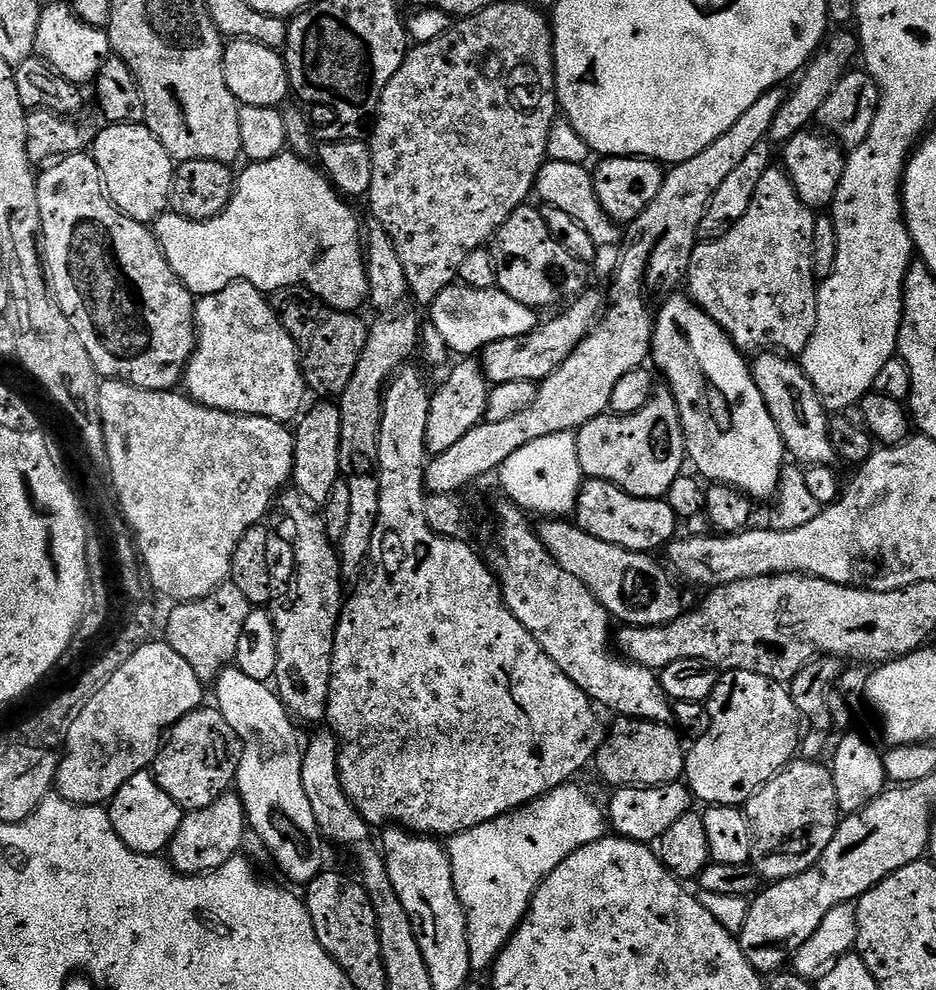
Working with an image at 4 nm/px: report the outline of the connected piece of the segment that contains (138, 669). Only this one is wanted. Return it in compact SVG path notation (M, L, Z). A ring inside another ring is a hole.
M158 638L153 644L141 644L134 654L130 654L130 658L126 658L126 662L122 662L122 666L118 666L114 678L110 678L110 682L106 682L98 694L91 696L74 718L56 765L55 795L71 804L107 805L112 796L118 794L118 790L122 790L130 778L134 778L134 774L147 772L153 767L166 733L183 716L189 716L205 703L204 692L206 685L194 674L193 667L163 639Z

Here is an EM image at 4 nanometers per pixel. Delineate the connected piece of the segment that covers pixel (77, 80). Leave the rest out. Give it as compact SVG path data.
M71 3L47 4L40 10L35 55L43 60L55 75L77 86L91 85L96 79L102 62L113 55L112 43L107 31L82 22L74 14Z

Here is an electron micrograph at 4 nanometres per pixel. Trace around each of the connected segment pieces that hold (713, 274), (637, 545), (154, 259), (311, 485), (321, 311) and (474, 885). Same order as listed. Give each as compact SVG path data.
M773 166L762 174L754 202L750 202L750 210L742 214L738 223L725 236L697 243L692 251L686 277L687 295L720 325L741 352L759 354L765 350L783 350L788 354L799 354L806 350L818 322L818 277L812 262L816 217L817 213L798 198L794 182L790 182L783 167Z
M585 479L581 483L580 493L576 499L574 523L586 534L594 534L594 538L598 538L602 542L610 542L614 546L622 546L631 552L655 553L655 548L661 547L660 549L663 549L677 539L678 536L678 532L676 532L678 518L674 514L674 510L670 510L667 499L634 498L630 494L626 494L618 486L601 480Z
M73 152L71 156L65 156L49 163L44 170L44 173L42 171L39 173L36 181L38 210L40 211L38 252L42 257L44 279L48 281L53 301L70 322L74 334L82 342L86 354L90 354L90 362L94 362L96 371L101 377L125 380L127 384L133 384L136 388L145 388L155 392L167 392L175 389L181 383L184 369L188 367L188 360L192 357L192 351L196 349L196 300L192 292L180 281L178 274L174 274L174 270L170 270L170 262L166 262L166 254L161 250L153 229L147 224L134 222L134 218L122 214L112 205L112 201L108 199L108 193L104 190L104 181L100 178L98 166L91 155L84 152Z
M316 402L312 409L299 417L294 428L296 445L294 446L294 466L291 483L305 496L312 506L323 506L328 503L334 490L334 482L342 479L340 475L340 439L342 438L342 422L340 410L332 402Z
M315 298L307 299L281 307L278 315L290 338L294 338L307 391L317 392L320 398L338 398L354 378L354 366L362 358L369 325L363 324L356 312L340 312Z
M569 782L531 804L458 833L447 841L452 877L468 923L470 966L473 973L487 973L498 954L528 912L540 883L574 850L598 842L606 834L606 812L576 785Z

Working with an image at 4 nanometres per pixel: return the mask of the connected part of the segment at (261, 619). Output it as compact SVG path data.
M252 610L243 623L242 634L237 638L235 666L223 668L214 682L216 688L216 707L226 718L230 728L235 731L237 741L241 744L236 762L235 791L244 803L244 815L249 829L256 831L256 836L268 847L270 855L276 859L278 867L284 871L288 880L300 886L306 886L316 875L325 871L325 841L320 835L320 828L314 818L314 810L310 810L310 798L306 798L306 790L302 786L302 762L304 748L300 736L296 733L297 725L279 696L268 685L259 680L271 681L276 675L278 666L278 638L276 637L276 621L268 610Z

